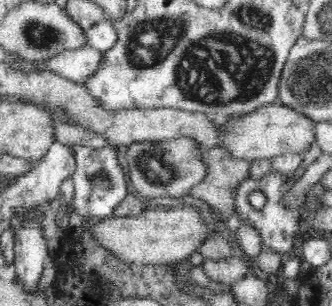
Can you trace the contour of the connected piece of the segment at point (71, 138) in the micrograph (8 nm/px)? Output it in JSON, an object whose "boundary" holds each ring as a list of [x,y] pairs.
{"boundary":[[[61,110],[53,111],[53,120],[55,120],[55,136],[60,143],[68,145],[88,146],[93,148],[104,147],[108,145],[107,137],[91,130],[83,125],[63,124],[61,122],[64,114]]]}

